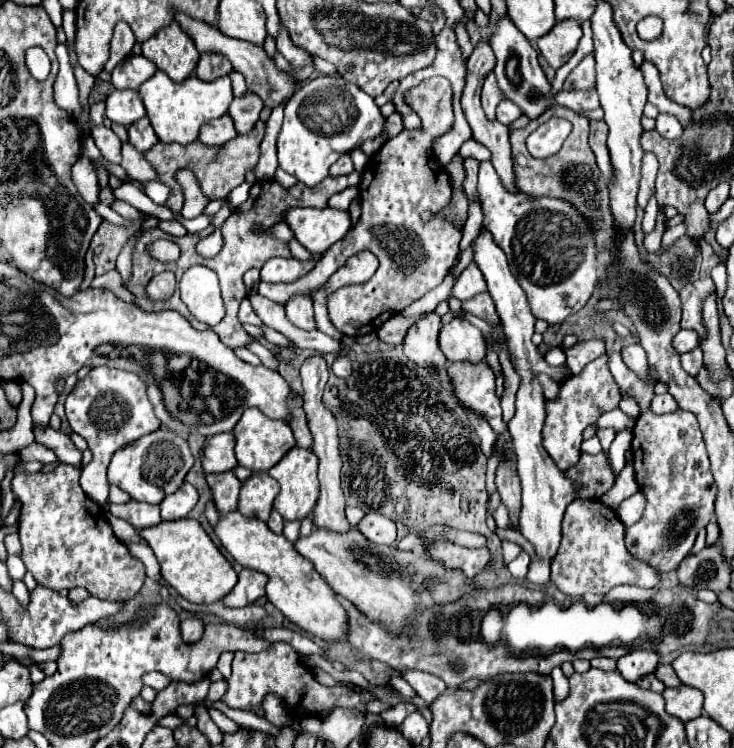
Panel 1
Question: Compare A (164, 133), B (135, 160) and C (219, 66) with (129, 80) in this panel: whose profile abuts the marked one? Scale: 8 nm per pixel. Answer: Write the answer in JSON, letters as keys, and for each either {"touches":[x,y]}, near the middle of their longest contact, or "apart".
{"A":{"touches":[146,80]},"B":"apart","C":"apart"}

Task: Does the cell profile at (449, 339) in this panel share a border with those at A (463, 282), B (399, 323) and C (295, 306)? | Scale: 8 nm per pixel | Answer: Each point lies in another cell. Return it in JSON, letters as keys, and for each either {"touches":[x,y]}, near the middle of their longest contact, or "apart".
{"A":"apart","B":"apart","C":"apart"}

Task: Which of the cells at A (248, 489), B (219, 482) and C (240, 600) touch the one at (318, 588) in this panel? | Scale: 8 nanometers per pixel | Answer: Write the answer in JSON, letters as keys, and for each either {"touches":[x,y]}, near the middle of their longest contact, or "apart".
{"A":{"touches":[251,516]},"B":{"touches":[228,511]},"C":{"touches":[262,572]}}

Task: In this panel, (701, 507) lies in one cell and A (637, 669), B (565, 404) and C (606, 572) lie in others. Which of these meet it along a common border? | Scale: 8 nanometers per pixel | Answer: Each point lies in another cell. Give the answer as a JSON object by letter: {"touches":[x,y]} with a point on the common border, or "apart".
{"A":"apart","B":{"touches":[613,376]},"C":{"touches":[635,555]}}

